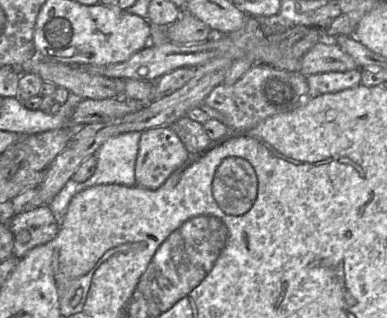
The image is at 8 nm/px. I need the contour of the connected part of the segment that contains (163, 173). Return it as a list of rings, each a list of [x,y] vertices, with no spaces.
[[[170,127],[143,131],[135,162],[136,185],[150,190],[160,188],[191,157]]]

